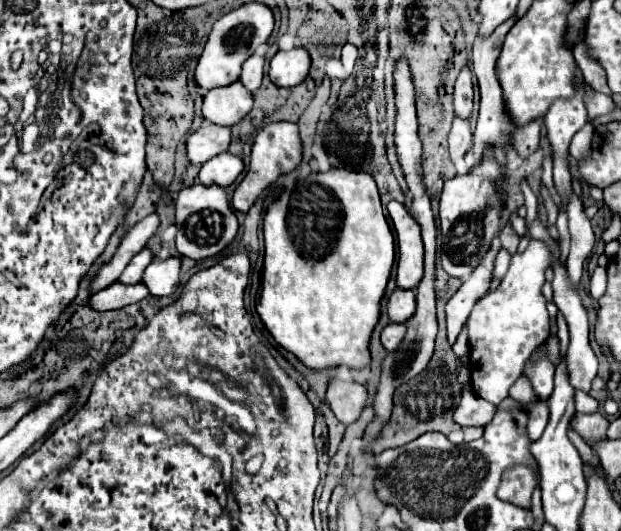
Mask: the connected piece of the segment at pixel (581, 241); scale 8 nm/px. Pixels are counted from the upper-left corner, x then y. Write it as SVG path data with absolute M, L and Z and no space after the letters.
M577 193L569 195L567 217L569 217L569 233L571 233L571 251L567 257L567 273L569 273L571 283L577 285L581 279L581 273L583 273L583 265L595 243L591 223L583 211L583 203Z

